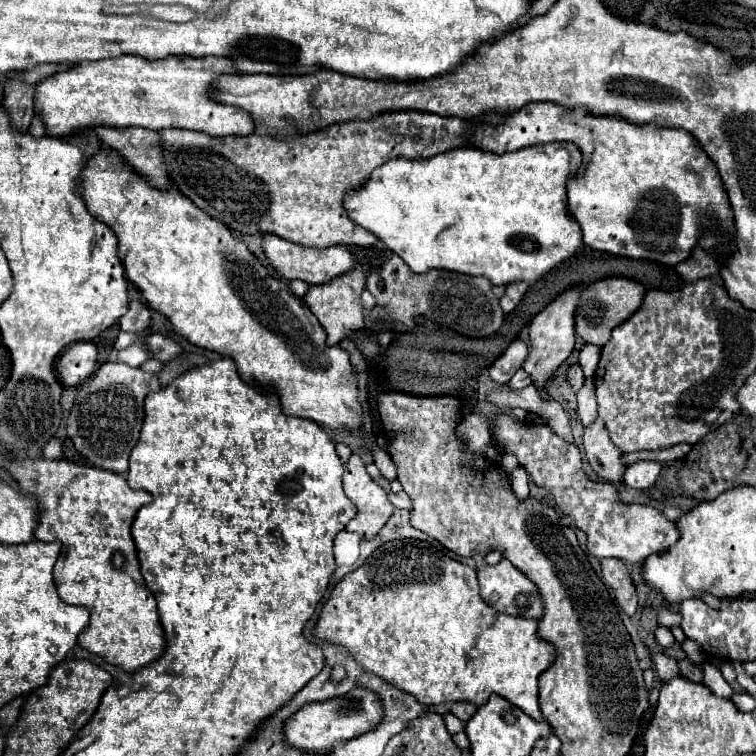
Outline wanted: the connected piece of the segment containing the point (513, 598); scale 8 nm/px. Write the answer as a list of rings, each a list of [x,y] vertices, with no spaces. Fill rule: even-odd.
[[[508,559],[478,569],[478,583],[482,599],[500,613],[528,619],[544,615],[538,589]]]

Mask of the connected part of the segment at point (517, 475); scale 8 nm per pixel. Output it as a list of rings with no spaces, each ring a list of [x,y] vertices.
[[[516,469],[510,473],[510,487],[514,491],[514,495],[518,499],[526,499],[528,497],[528,475],[524,469]]]

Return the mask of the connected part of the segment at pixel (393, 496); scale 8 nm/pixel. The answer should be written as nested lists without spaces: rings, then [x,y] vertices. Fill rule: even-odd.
[[[402,491],[402,493],[388,493],[388,499],[390,499],[390,503],[392,503],[394,507],[408,509],[408,511],[412,509],[412,499],[408,499],[404,491]]]

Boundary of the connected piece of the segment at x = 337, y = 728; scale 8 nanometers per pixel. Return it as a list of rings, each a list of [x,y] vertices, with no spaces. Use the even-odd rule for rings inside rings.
[[[356,687],[340,697],[304,705],[284,723],[282,733],[288,747],[300,751],[300,755],[328,755],[336,743],[374,731],[382,723],[382,717],[384,709],[380,707],[380,699],[376,699],[376,693],[366,687]]]

